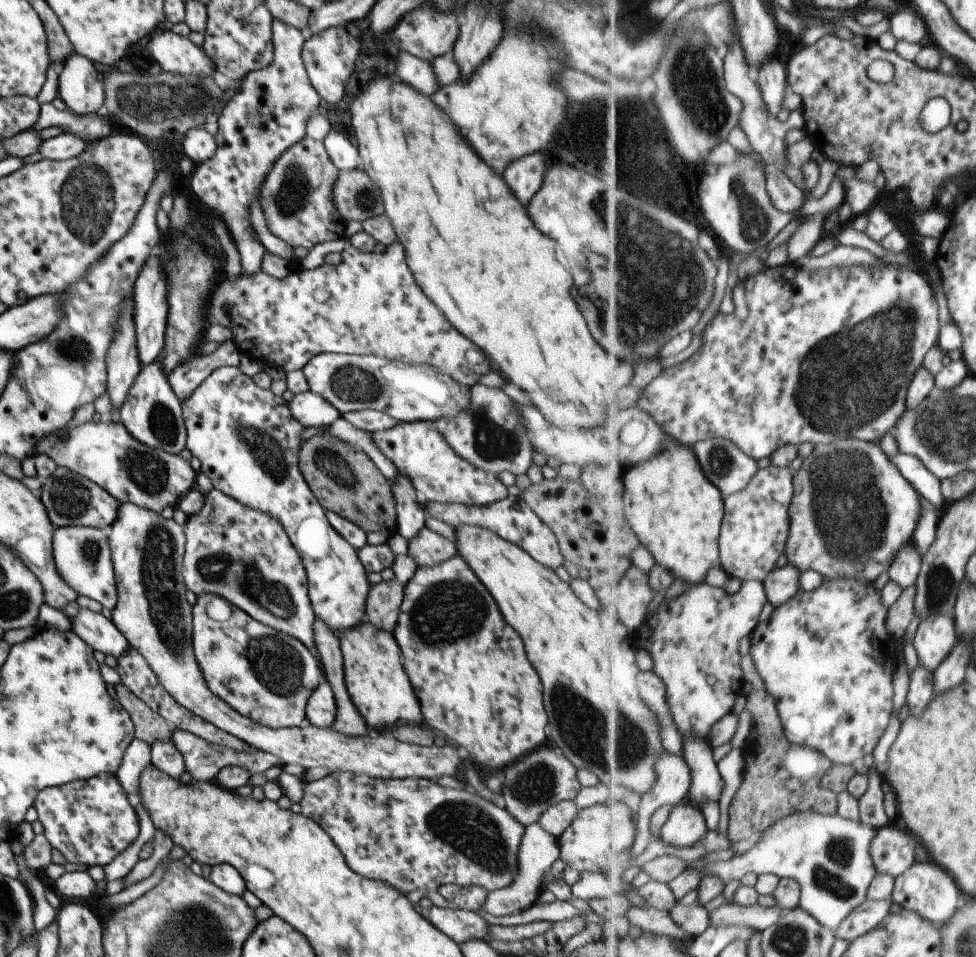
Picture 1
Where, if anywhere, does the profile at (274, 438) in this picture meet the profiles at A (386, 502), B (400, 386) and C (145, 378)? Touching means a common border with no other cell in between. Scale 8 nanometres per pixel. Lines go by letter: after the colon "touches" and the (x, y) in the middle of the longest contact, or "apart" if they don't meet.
A: touches (305, 481)
B: apart
C: touches (183, 423)

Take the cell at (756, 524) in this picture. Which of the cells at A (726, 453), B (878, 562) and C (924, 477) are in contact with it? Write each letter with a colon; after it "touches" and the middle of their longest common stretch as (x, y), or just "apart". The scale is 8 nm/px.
A: touches (745, 486)
B: touches (789, 512)
C: apart

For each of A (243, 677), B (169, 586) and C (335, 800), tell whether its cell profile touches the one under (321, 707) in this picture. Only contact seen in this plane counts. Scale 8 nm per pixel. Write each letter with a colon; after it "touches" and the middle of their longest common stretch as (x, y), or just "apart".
A: touches (308, 697)
B: touches (318, 726)
C: apart

